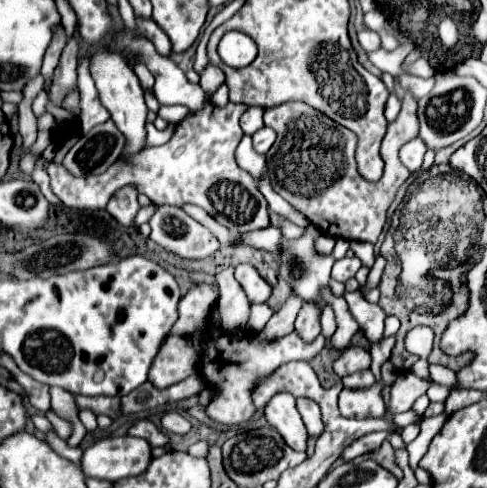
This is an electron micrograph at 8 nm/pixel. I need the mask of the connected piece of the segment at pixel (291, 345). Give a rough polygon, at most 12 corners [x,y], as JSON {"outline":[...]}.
{"outline":[[294,331],[276,343],[212,333],[200,373],[218,389],[218,423],[254,415],[252,387],[288,361],[326,345]]}

